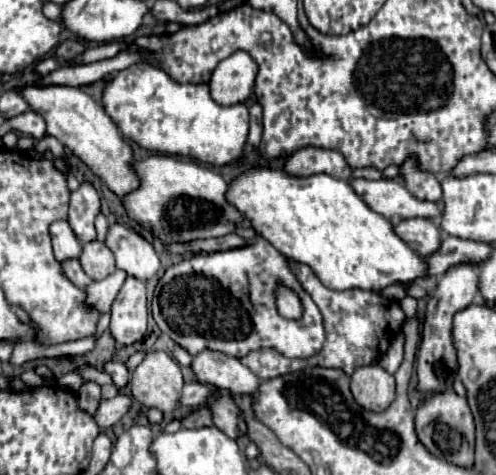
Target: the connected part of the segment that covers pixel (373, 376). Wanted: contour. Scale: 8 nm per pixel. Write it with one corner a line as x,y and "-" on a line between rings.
379,365
357,367
351,375
351,393
363,409
385,411
395,397
395,377

